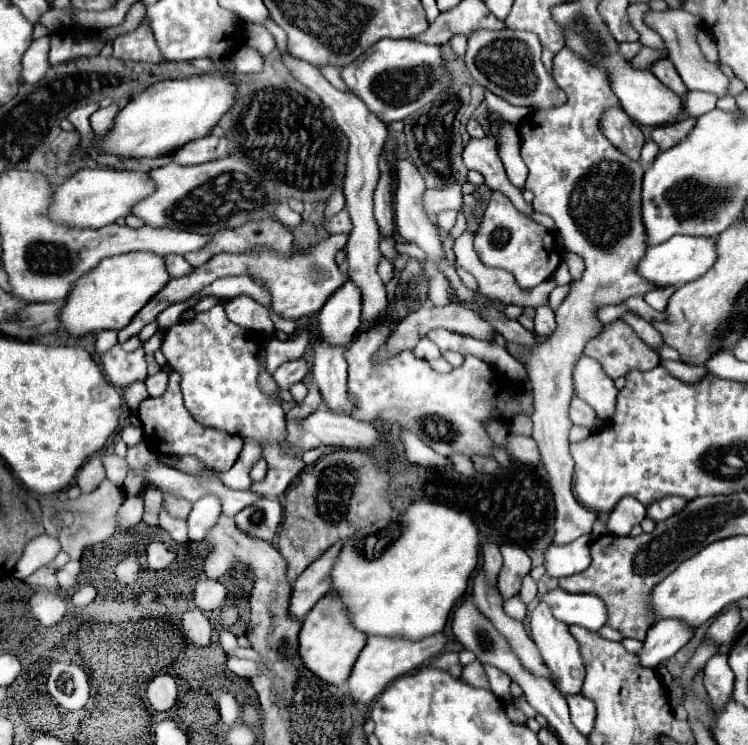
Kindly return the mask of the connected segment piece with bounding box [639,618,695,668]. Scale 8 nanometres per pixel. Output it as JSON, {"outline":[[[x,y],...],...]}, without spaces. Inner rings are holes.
{"outline":[[[669,618],[665,622],[657,622],[649,630],[645,638],[645,646],[639,652],[641,666],[657,668],[663,660],[669,660],[671,656],[675,656],[679,648],[683,648],[693,638],[693,632],[695,630],[689,630],[685,622],[677,622]]]}

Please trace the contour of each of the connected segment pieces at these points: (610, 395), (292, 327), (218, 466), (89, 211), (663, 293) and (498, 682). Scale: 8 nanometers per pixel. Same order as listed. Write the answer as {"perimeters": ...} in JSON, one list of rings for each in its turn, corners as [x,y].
{"perimeters":[[[[581,356],[573,370],[575,378],[575,394],[583,398],[601,420],[609,420],[615,414],[617,394],[613,380],[603,372],[597,360],[589,356]]],[[[269,308],[269,312],[271,312],[271,320],[273,320],[273,324],[275,324],[277,330],[287,332],[287,334],[295,334],[295,332],[297,332],[297,322],[293,322],[293,320],[281,320],[279,316],[273,314],[271,308]]],[[[177,372],[169,374],[169,386],[163,396],[159,398],[147,398],[139,404],[137,416],[143,424],[145,442],[151,450],[157,448],[159,454],[171,456],[171,454],[195,454],[199,460],[203,460],[209,468],[225,472],[229,470],[235,460],[239,458],[239,452],[243,448],[243,440],[239,436],[231,436],[213,428],[205,428],[199,422],[193,420],[193,416],[183,406],[183,396],[179,390],[181,376]]],[[[83,168],[73,174],[65,184],[55,188],[49,214],[55,222],[81,228],[101,228],[113,224],[119,218],[127,218],[141,198],[147,198],[155,190],[149,172],[137,170],[113,170],[113,168]]],[[[673,286],[663,288],[663,290],[649,292],[649,294],[645,294],[645,302],[647,302],[649,306],[653,306],[655,310],[665,312],[665,308],[667,308],[667,300],[671,298],[671,294],[673,294],[673,292],[675,292],[675,288],[673,288]]],[[[483,666],[485,668],[485,674],[487,674],[487,680],[489,680],[489,686],[491,686],[491,692],[499,698],[499,700],[509,700],[511,698],[511,694],[509,694],[509,684],[511,684],[511,678],[505,674],[505,672],[501,672],[501,670],[497,670],[497,668],[493,668],[493,666]]]]}

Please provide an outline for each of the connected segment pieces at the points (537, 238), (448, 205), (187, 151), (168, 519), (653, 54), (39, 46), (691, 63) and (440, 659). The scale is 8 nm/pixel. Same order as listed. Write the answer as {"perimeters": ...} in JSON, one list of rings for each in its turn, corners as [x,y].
{"perimeters":[[[[492,191],[481,228],[475,236],[475,252],[485,266],[511,272],[521,288],[533,288],[549,280],[561,262],[561,252],[555,248],[555,236],[533,218],[521,214],[499,191]]],[[[461,184],[445,186],[441,190],[425,190],[423,194],[423,206],[425,212],[431,216],[437,216],[443,210],[459,210],[463,206],[463,196],[461,196]]],[[[209,134],[205,138],[187,142],[183,148],[173,152],[171,158],[181,166],[189,166],[189,164],[205,164],[211,160],[223,158],[227,154],[229,154],[227,152],[227,140]]],[[[162,505],[159,513],[159,527],[169,532],[169,536],[179,544],[184,544],[189,541],[189,538],[187,538],[186,520],[170,516],[164,505]]],[[[643,48],[631,62],[633,62],[633,66],[635,68],[649,68],[651,66],[651,62],[655,62],[655,60],[659,60],[659,58],[663,58],[663,54],[659,52],[659,50],[653,50],[653,48]]],[[[49,36],[37,38],[31,42],[31,46],[25,50],[23,58],[21,58],[21,78],[29,84],[39,82],[45,72],[49,70]]],[[[647,10],[643,22],[655,30],[663,42],[665,48],[669,50],[669,60],[675,64],[679,76],[683,78],[687,90],[703,90],[703,92],[713,92],[717,96],[725,96],[727,94],[727,86],[729,86],[729,78],[719,70],[717,64],[709,62],[697,44],[697,32],[701,30],[701,18],[689,14],[687,10],[665,10],[665,12],[655,12],[655,10]]],[[[445,652],[445,654],[437,656],[435,660],[431,660],[431,666],[437,666],[437,670],[445,670],[457,678],[461,676],[461,664],[459,664],[455,652]]]]}

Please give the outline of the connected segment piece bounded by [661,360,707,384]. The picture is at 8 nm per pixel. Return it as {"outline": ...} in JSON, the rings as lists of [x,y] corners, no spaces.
{"outline":[[[663,360],[661,364],[671,372],[673,378],[677,378],[681,382],[689,382],[689,384],[699,382],[707,374],[705,366],[701,366],[701,368],[699,366],[685,366],[683,362],[673,362],[673,360]]]}

